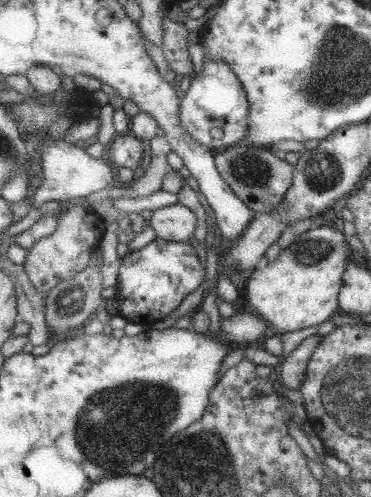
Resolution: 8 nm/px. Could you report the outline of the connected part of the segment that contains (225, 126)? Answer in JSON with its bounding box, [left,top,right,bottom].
[179,59,248,150]

